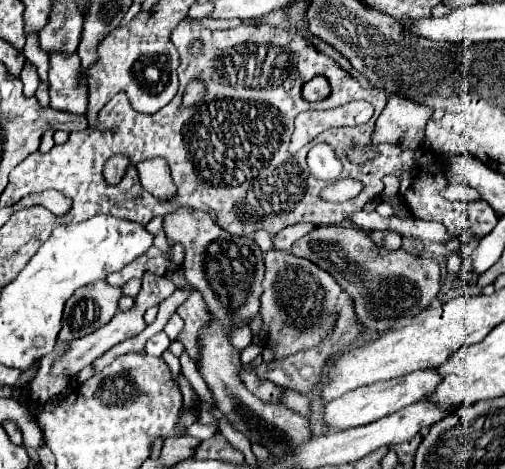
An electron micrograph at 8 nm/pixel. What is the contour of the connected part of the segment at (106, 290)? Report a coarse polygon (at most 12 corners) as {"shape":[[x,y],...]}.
{"shape":[[93,283],[65,303],[59,341],[109,323],[121,289]]}

